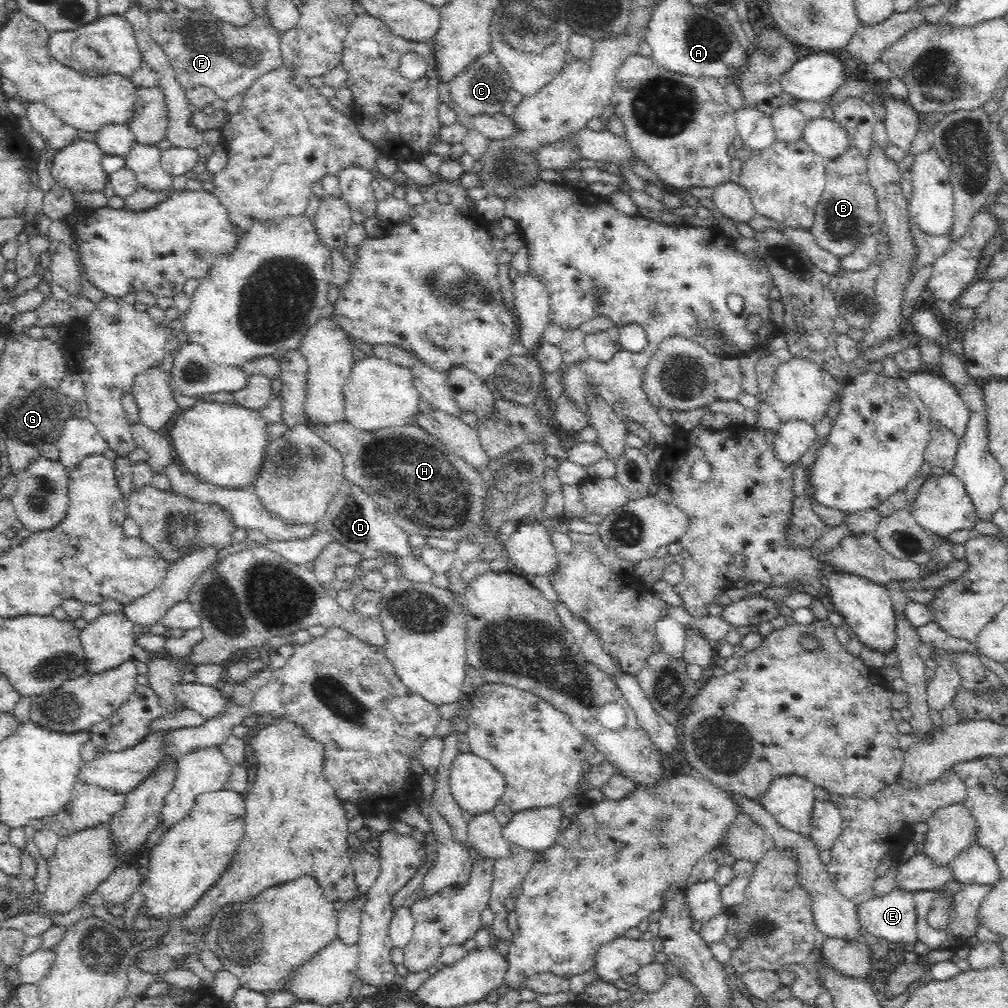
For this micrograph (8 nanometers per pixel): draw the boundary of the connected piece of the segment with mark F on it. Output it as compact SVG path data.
M201 8L188 19L175 20L172 35L163 45L161 50L186 90L208 85L223 100L244 93L260 76L284 66L278 32L256 16L252 25L238 28Z

